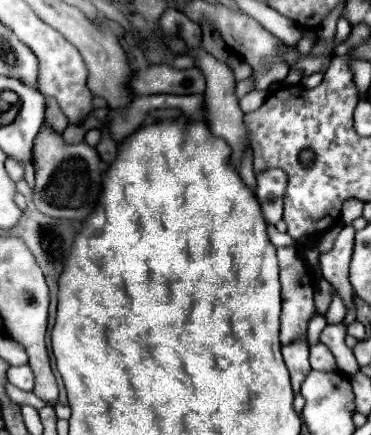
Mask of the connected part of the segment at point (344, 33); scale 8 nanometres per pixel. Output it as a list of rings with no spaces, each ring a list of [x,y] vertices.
[[[340,17],[340,19],[338,19],[338,27],[336,27],[336,33],[334,33],[334,39],[332,39],[332,43],[334,43],[334,45],[340,45],[340,43],[344,43],[344,41],[348,39],[350,31],[352,31],[352,27],[348,25],[348,21],[346,21],[344,17]]]

